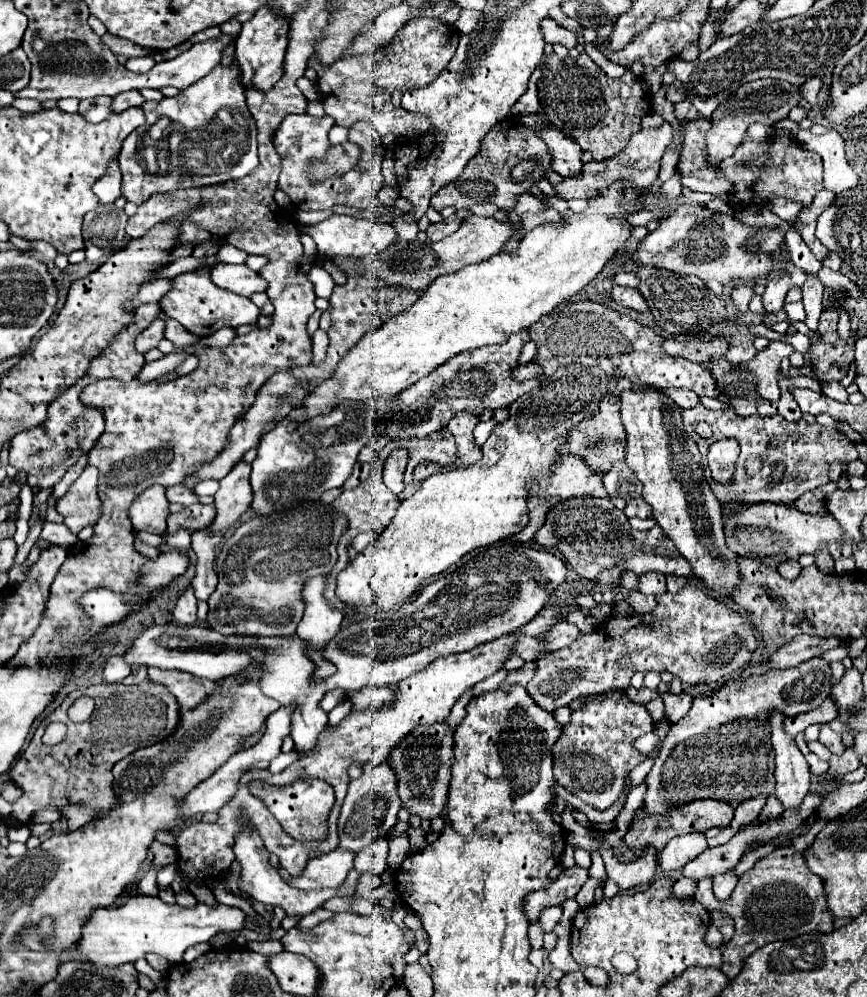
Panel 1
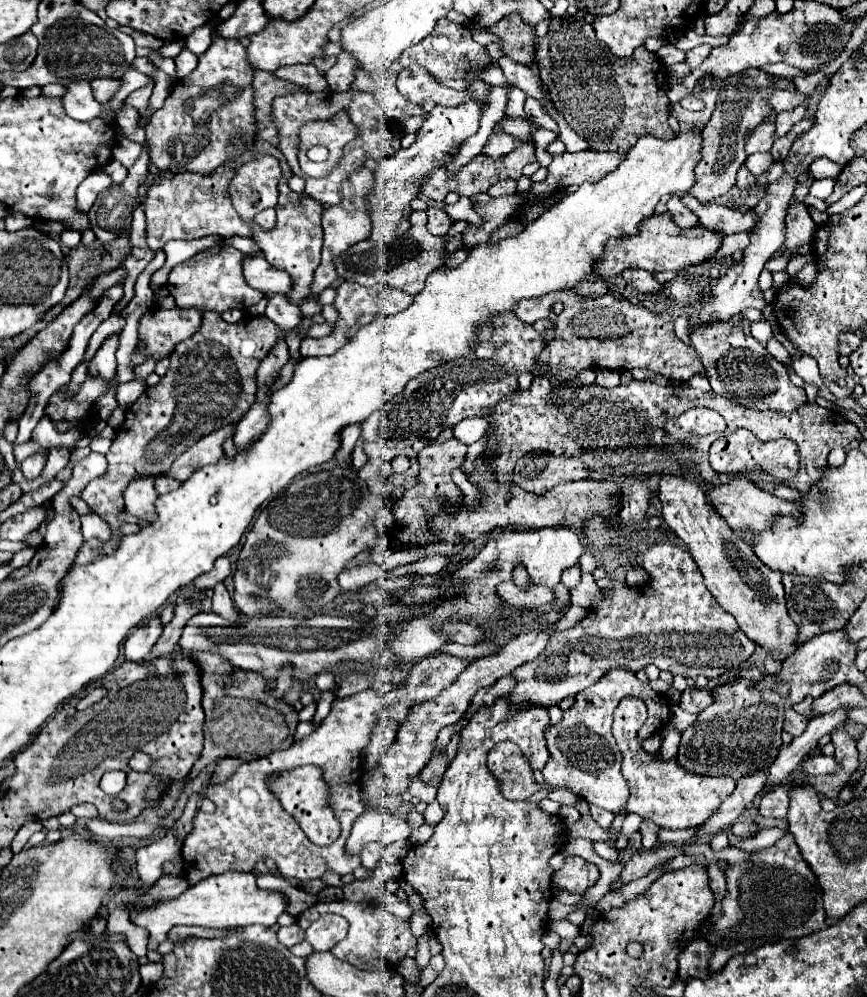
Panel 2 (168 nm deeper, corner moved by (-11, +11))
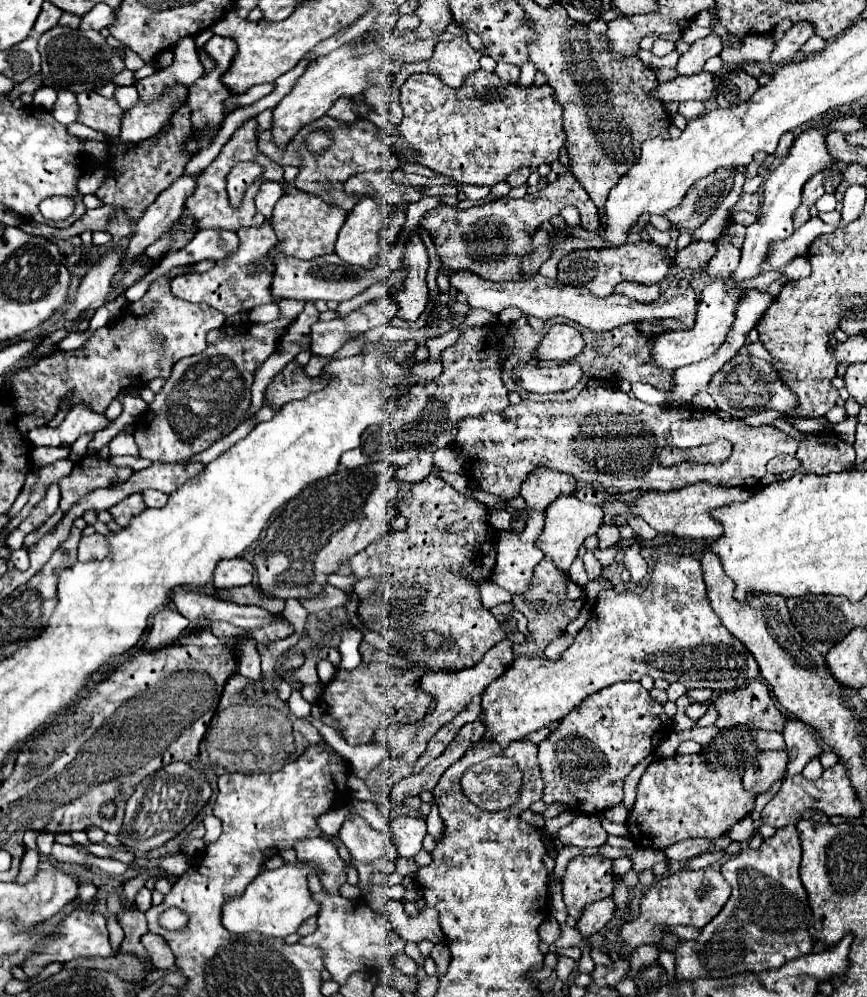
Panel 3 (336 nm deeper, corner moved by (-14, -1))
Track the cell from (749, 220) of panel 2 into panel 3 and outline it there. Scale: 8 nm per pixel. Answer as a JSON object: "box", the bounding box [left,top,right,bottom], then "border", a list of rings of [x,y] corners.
{"box":[675,242,715,270],"border":[[[693,242],[681,250],[677,250],[677,258],[675,264],[679,268],[691,268],[691,270],[699,270],[703,268],[703,264],[709,262],[709,258],[715,254],[715,242]]]}

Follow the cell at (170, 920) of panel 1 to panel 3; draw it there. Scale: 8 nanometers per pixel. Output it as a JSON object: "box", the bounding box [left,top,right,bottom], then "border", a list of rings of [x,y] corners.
{"box":[223,862,321,936],"border":[[[283,862],[277,870],[267,870],[259,874],[245,890],[239,900],[229,900],[223,906],[223,926],[235,934],[259,932],[265,936],[287,936],[297,932],[299,924],[309,916],[319,914],[319,904],[311,898],[309,876],[319,876],[321,868],[315,862]]]}

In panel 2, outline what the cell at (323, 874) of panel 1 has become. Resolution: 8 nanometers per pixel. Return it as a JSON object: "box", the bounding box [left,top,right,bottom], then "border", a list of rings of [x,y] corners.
{"box":[346,812,410,856],"border":[[[364,812],[354,822],[352,834],[346,842],[346,850],[350,856],[358,856],[360,850],[374,840],[384,844],[404,840],[410,836],[410,828],[404,818],[398,818],[388,812]]]}

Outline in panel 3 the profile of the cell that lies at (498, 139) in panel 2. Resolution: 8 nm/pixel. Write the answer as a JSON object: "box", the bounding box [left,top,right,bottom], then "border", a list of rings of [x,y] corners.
{"box":[377,68,565,186],"border":[[[481,68],[475,70],[475,72],[471,72],[459,88],[451,88],[451,86],[443,84],[437,76],[431,76],[431,74],[413,74],[413,76],[409,76],[409,80],[401,86],[401,106],[403,106],[405,116],[403,116],[401,124],[397,126],[399,134],[391,134],[391,132],[387,132],[387,130],[379,130],[379,132],[377,132],[377,138],[383,140],[383,144],[387,144],[389,148],[393,148],[393,150],[397,152],[397,158],[399,158],[401,164],[407,162],[407,158],[403,156],[403,152],[405,152],[405,150],[415,150],[415,152],[417,152],[417,158],[411,160],[411,162],[417,162],[417,164],[421,164],[421,166],[427,166],[427,168],[435,170],[437,174],[449,176],[449,178],[453,178],[453,180],[459,182],[459,184],[493,186],[493,184],[497,184],[497,182],[501,182],[501,180],[505,180],[505,178],[507,178],[513,170],[517,170],[517,168],[523,168],[523,166],[527,166],[527,168],[529,168],[529,166],[539,166],[539,164],[543,164],[543,162],[547,162],[547,164],[555,162],[555,160],[559,158],[561,146],[565,144],[565,134],[563,134],[563,108],[561,108],[561,104],[557,104],[555,92],[553,92],[551,86],[533,86],[533,84],[531,84],[531,86],[523,88],[523,86],[519,86],[519,84],[515,84],[515,82],[505,82],[505,80],[499,78],[497,74],[485,72],[485,70],[481,70]]]}

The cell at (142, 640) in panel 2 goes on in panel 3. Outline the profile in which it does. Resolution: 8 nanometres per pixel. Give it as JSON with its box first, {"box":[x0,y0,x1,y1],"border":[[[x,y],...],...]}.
{"box":[145,608,189,650],"border":[[[163,608],[153,616],[153,626],[147,636],[145,650],[155,650],[159,648],[159,644],[167,644],[175,640],[175,636],[181,636],[187,630],[189,630],[189,620],[185,616],[181,616],[173,608]]]}

